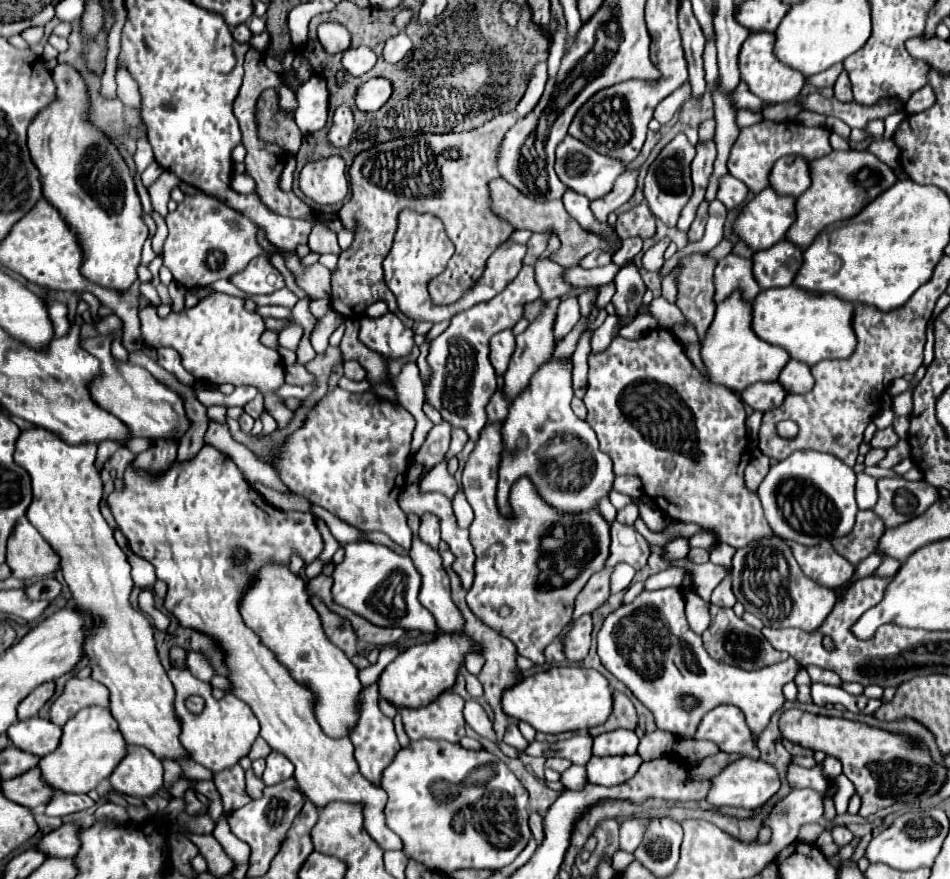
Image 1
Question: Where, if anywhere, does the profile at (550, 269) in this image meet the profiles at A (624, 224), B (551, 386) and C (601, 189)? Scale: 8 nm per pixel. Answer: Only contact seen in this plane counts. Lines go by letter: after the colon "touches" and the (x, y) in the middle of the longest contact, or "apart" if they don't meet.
A: apart
B: apart
C: apart

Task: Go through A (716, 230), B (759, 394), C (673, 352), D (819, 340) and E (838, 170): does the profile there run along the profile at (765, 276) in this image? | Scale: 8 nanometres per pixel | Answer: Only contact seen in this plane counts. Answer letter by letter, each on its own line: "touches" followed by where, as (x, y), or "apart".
A: apart
B: apart
C: apart
D: touches (776, 286)
E: touches (794, 244)

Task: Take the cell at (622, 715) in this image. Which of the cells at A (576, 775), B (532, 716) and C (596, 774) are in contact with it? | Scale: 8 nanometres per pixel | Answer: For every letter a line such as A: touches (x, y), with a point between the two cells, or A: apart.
A: apart
B: touches (609, 715)
C: apart

